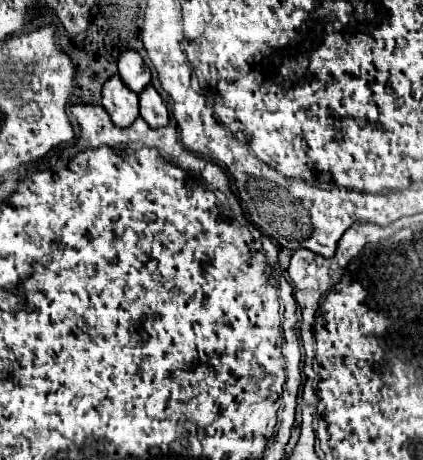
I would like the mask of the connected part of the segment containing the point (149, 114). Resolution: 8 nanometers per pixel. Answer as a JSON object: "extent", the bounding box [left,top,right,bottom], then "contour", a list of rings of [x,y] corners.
{"extent":[139,84,169,128],"contour":[[[151,84],[139,94],[139,116],[151,128],[161,128],[169,124],[169,112],[165,108],[165,102]]]}

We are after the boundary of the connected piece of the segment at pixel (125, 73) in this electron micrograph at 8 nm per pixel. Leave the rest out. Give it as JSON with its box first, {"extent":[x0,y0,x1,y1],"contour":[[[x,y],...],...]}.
{"extent":[119,50,151,94],"contour":[[[123,50],[119,54],[119,76],[135,94],[151,82],[151,70],[135,50]]]}

